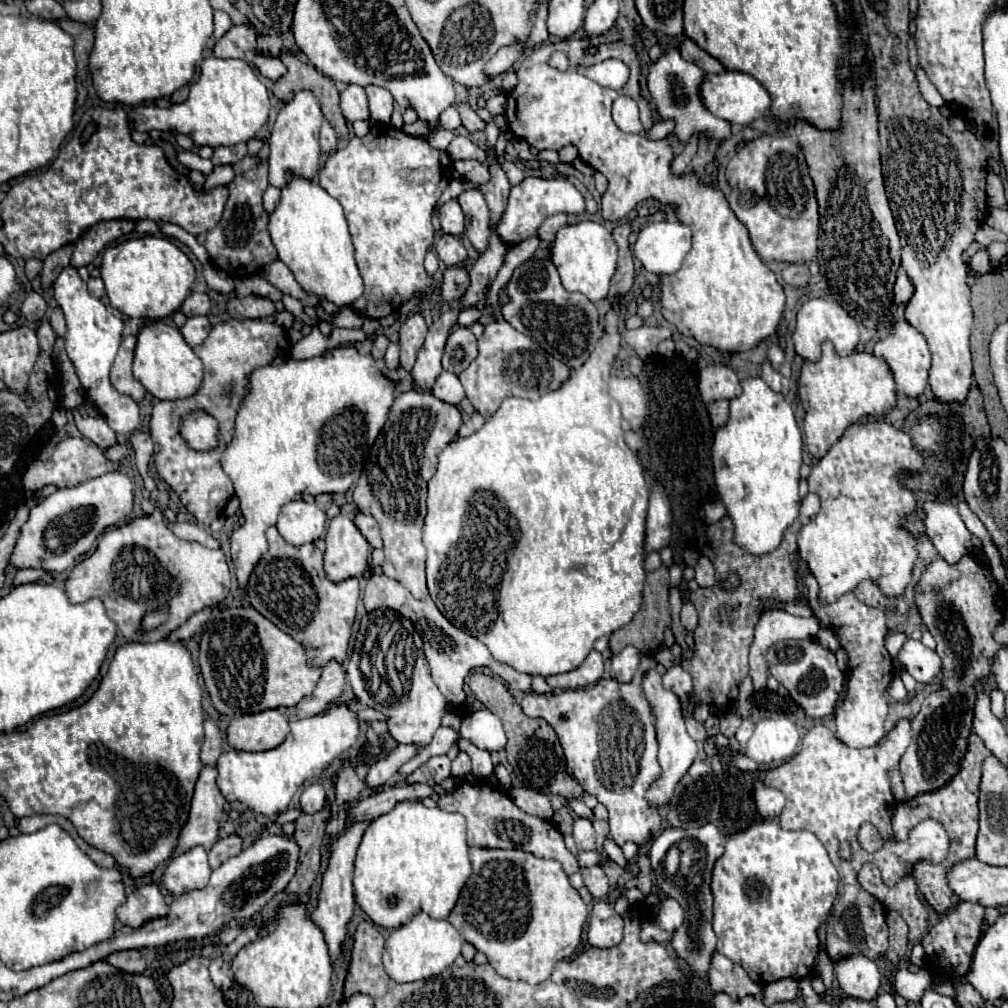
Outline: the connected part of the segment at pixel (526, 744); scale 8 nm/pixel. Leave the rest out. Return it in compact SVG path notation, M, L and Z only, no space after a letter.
M475 672L471 676L469 686L471 686L475 698L479 702L483 702L495 716L501 718L505 734L509 738L509 742L505 746L507 760L513 766L515 776L517 778L521 776L523 786L527 786L535 792L543 792L543 794L559 794L567 800L581 798L583 788L565 770L565 756L563 756L563 748L559 744L555 730L543 718L527 718L501 680L481 674L481 672Z

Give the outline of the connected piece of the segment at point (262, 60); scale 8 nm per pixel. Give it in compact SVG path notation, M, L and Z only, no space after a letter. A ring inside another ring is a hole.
M257 54L249 64L251 64L251 68L255 68L261 76L269 78L271 82L279 80L287 72L287 68L281 64L279 58L271 58L271 56L263 56L263 54Z

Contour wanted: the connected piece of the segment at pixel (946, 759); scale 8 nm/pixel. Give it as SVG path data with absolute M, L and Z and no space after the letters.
M965 556L957 564L947 564L937 558L927 566L915 588L917 608L937 642L935 652L943 662L943 686L925 698L919 714L911 720L911 744L901 756L901 776L907 798L939 790L959 774L963 754L967 752L967 738L973 732L975 686L991 676L991 662L995 662L995 654L1001 648L1001 644L993 640L993 630L1003 618L1003 610L997 604L999 594L1001 588L991 572L975 562L973 556Z

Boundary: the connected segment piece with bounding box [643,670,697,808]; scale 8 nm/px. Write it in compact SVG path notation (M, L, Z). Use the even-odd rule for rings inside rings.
M649 670L643 678L643 692L647 702L651 704L653 716L655 716L655 728L657 728L657 742L659 742L659 764L663 768L663 776L649 788L647 792L647 800L651 806L663 806L669 802L669 798L673 796L673 788L675 784L687 774L689 766L693 764L695 756L697 756L697 742L687 734L685 728L685 720L683 720L683 708L681 708L681 700L675 692L665 690L661 676L657 674L657 670Z

